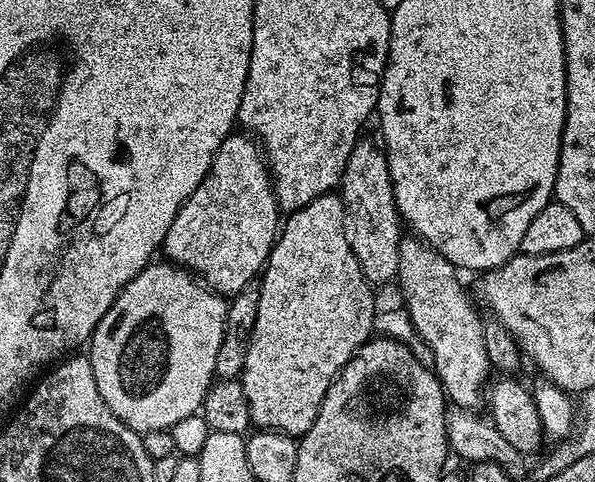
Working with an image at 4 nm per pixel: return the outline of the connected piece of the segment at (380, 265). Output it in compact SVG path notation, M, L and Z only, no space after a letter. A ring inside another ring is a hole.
M367 137L356 140L350 161L346 161L346 169L340 178L338 194L344 203L346 241L350 241L350 249L354 249L354 257L358 257L362 273L373 285L395 280L402 220L394 201L388 156L379 142L371 143Z

